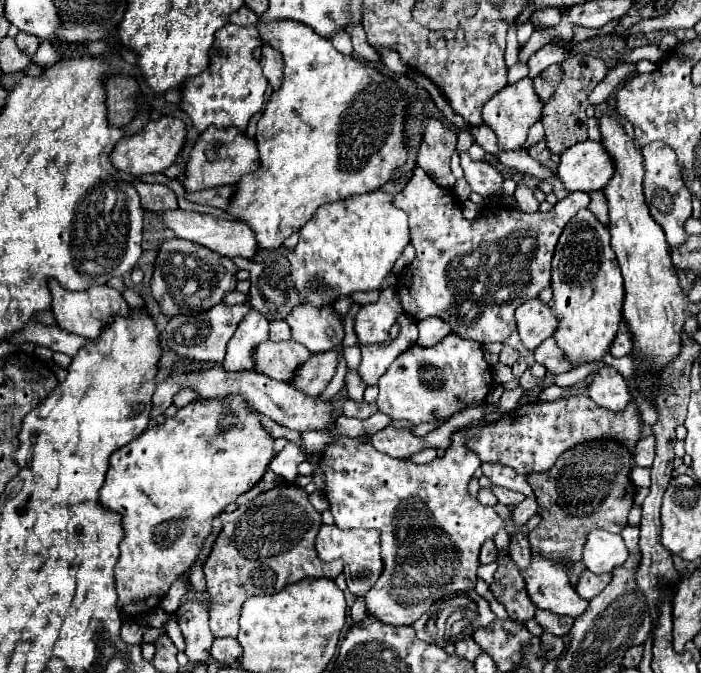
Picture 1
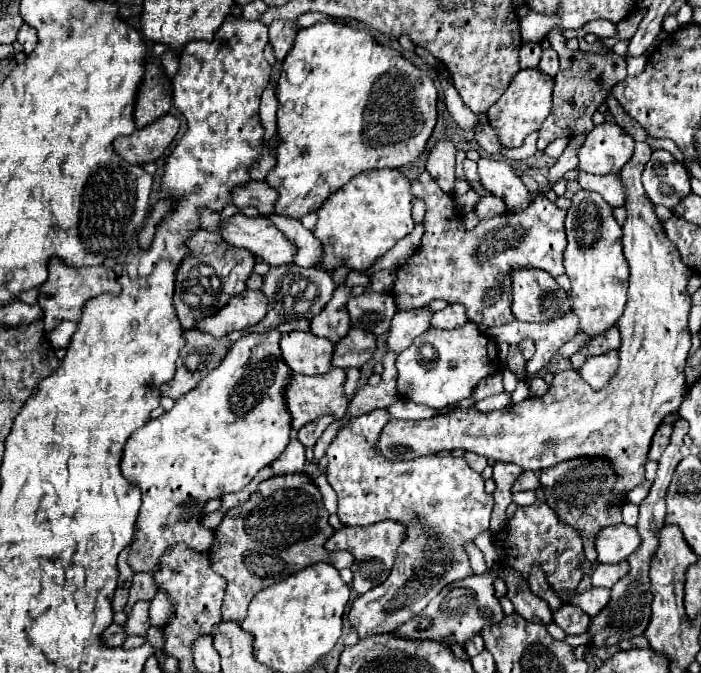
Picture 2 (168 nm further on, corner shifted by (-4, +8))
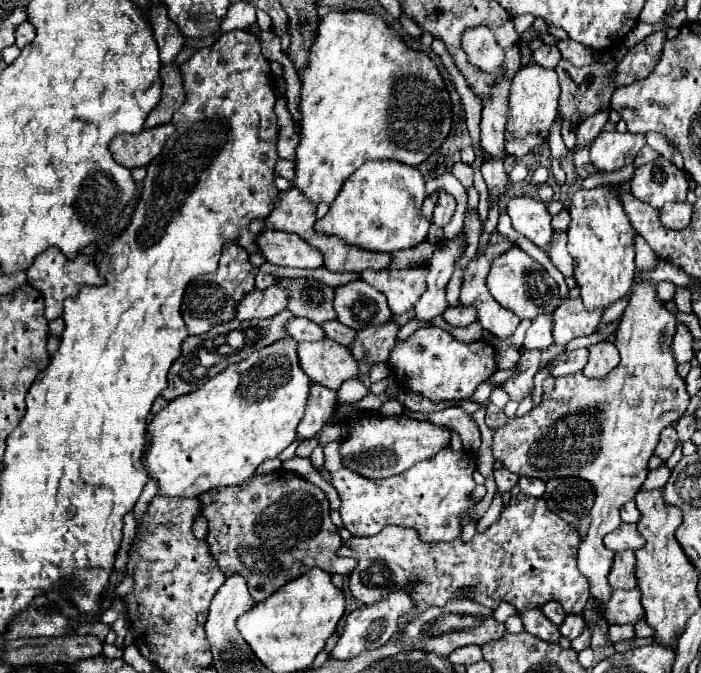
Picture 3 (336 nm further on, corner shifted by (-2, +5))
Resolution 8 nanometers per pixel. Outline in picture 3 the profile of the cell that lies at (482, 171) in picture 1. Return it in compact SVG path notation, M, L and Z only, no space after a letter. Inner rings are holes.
M512 197L508 203L508 215L518 233L528 237L542 251L550 249L552 239L552 217L542 201L530 197Z

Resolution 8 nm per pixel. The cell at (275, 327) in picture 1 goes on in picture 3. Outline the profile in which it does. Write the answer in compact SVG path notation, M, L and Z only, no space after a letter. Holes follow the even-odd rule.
M296 317L294 321L290 321L286 325L286 331L292 335L292 339L300 341L322 341L326 339L324 329L320 325L314 325L312 321L304 319L304 317Z

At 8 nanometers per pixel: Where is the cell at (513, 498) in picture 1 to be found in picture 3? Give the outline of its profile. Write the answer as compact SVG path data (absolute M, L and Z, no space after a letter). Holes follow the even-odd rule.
M520 477L518 481L522 493L532 495L532 497L542 497L546 491L546 483L542 479L534 479L534 477Z

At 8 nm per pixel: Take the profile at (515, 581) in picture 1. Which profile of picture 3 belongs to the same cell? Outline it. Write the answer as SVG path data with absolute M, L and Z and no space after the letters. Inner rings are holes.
M528 609L528 611L522 611L522 623L524 623L524 629L542 639L542 641L550 641L550 643L558 643L560 639L560 631L554 623L550 623L544 613L540 609Z

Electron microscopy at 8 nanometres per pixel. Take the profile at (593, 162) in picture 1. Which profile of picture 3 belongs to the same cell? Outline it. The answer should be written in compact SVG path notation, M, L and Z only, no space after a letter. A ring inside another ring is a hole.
M602 131L590 149L590 159L598 171L616 171L624 165L634 163L634 157L646 145L644 135L632 133L606 133Z

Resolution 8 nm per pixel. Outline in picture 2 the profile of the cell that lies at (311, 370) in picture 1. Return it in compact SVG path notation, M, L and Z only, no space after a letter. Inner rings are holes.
M350 328L350 332L334 344L332 352L332 368L348 368L356 366L360 368L372 358L372 352L376 348L376 338L360 328Z

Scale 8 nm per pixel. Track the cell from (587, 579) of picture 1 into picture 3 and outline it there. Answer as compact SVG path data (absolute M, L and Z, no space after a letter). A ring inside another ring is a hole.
M622 551L614 557L614 565L608 575L612 589L634 589L636 587L634 559L636 559L634 551Z

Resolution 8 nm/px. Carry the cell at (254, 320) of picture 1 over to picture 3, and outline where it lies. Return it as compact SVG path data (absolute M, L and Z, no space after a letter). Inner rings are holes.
M284 339L258 349L242 363L226 367L200 389L172 399L168 407L154 417L146 435L146 467L148 473L158 479L160 493L170 497L198 497L212 487L240 485L262 461L278 457L296 439L296 425L304 415L312 385L298 363L296 347L298 343L294 339Z

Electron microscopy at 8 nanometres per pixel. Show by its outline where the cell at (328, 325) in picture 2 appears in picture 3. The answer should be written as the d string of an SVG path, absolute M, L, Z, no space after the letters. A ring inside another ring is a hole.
M328 321L322 327L324 327L324 333L326 333L328 339L334 339L336 343L340 343L344 347L352 345L354 339L356 339L356 331L346 327L346 325L342 325L342 323L338 323L338 321Z

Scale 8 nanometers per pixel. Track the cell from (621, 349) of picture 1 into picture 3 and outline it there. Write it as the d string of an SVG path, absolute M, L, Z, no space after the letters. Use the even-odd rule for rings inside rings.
M576 349L576 351L562 351L556 355L556 359L550 361L550 375L562 377L576 371L582 371L588 361L588 349Z

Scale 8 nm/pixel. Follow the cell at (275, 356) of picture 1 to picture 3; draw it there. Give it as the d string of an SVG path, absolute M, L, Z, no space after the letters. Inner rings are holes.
M332 339L318 343L300 343L298 357L300 367L306 369L306 375L314 383L324 385L332 391L338 391L344 381L356 379L360 373L352 351Z

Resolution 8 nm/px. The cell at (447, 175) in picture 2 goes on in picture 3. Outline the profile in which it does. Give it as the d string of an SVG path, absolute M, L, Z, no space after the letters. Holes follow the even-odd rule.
M440 191L440 199L436 203L436 209L434 209L434 217L432 221L438 225L438 227L444 227L450 223L452 215L454 215L454 209L456 209L456 201L452 195Z

